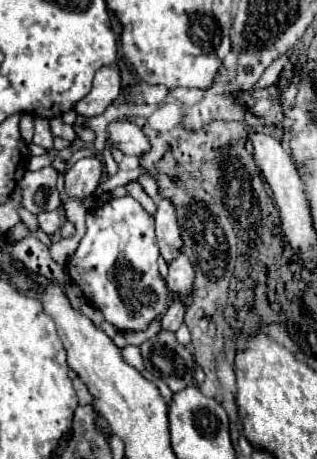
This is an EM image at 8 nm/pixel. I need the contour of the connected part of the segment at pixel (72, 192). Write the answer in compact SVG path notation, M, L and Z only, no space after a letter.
M80 158L70 170L64 174L64 190L72 200L80 200L90 196L100 184L104 166L98 158Z

